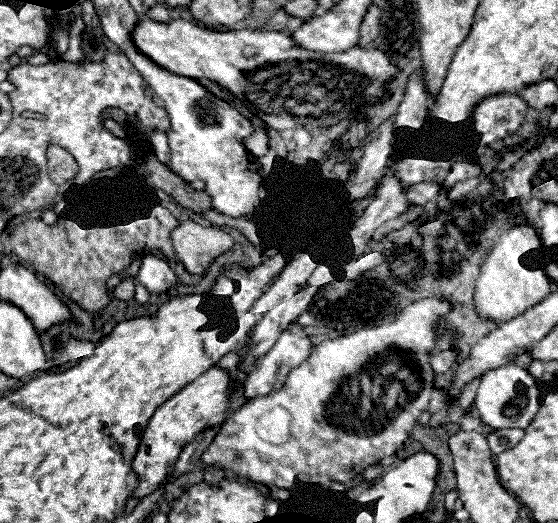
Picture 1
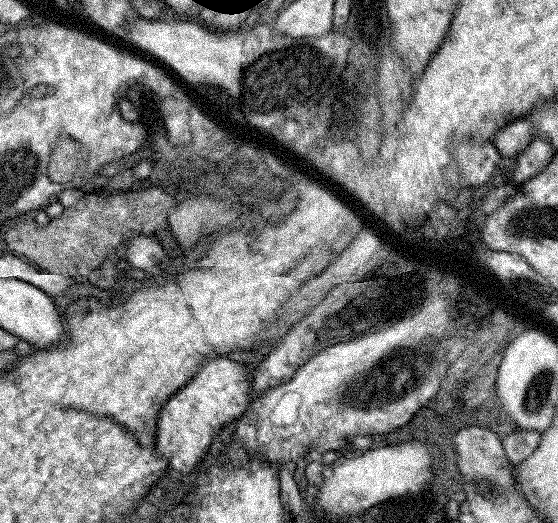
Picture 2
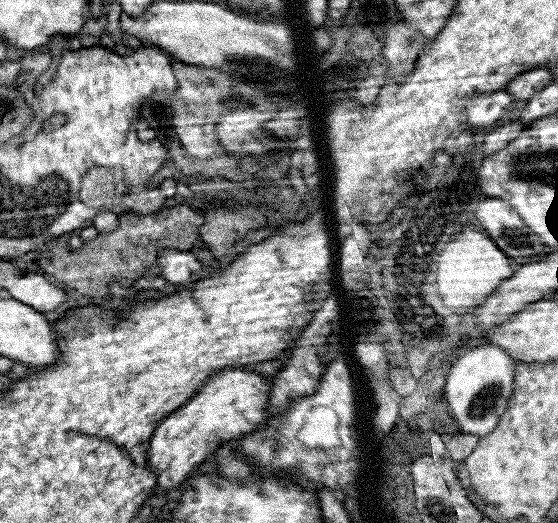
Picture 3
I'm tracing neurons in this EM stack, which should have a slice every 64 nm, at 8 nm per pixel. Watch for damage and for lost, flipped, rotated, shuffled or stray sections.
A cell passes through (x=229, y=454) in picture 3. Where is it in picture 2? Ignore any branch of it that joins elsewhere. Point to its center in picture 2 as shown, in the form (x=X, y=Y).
(x=238, y=458)

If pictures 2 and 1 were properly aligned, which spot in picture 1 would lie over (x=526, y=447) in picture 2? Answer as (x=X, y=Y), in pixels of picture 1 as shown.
(x=508, y=441)

